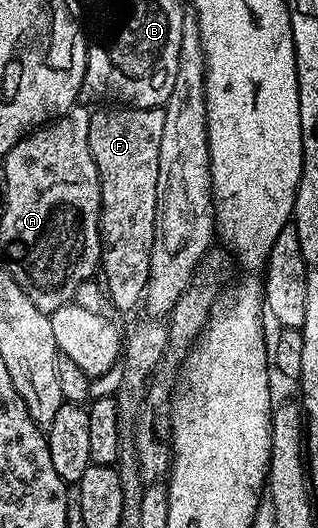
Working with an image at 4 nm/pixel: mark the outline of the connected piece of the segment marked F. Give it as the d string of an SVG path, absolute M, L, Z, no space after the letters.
M117 105L114 111L94 110L89 117L89 144L91 145L91 157L95 157L95 165L101 182L101 265L100 274L105 274L103 286L108 296L108 302L121 311L133 311L142 306L149 280L151 269L151 245L155 237L155 205L157 204L157 182L159 181L159 141L163 137L163 121L165 120L164 107L130 107L128 105Z

